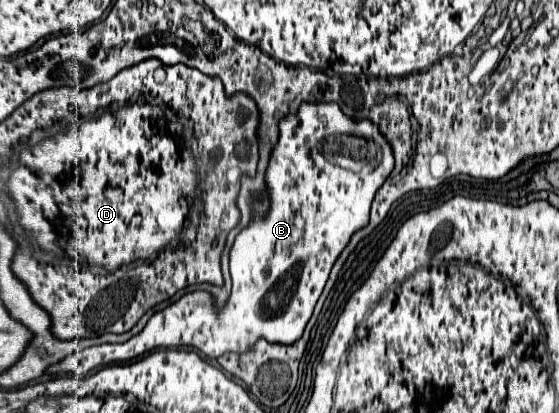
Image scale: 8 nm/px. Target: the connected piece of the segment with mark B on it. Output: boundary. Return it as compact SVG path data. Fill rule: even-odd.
M303 102L297 114L287 114L279 124L279 140L271 152L267 170L265 170L265 186L269 196L269 212L265 216L257 216L253 212L249 226L245 226L229 252L229 268L231 268L232 288L229 300L223 308L215 306L215 300L209 292L197 290L181 296L177 302L167 306L161 312L155 312L147 326L129 338L123 344L99 344L87 350L75 352L51 366L47 374L77 374L85 376L91 370L105 366L109 362L127 362L139 358L157 348L177 348L177 346L193 346L209 358L217 358L225 352L249 352L259 338L265 338L273 344L293 344L303 336L303 330L313 314L313 308L325 288L329 272L339 258L341 250L349 244L351 236L369 224L369 210L375 198L375 192L383 186L387 176L393 172L395 158L391 144L381 134L379 126L371 120L353 120L341 112L335 102ZM339 156L363 156L361 166L345 168L339 164Z

